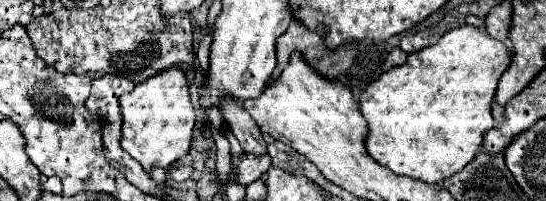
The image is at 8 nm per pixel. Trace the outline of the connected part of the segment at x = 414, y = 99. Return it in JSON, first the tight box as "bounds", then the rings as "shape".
{"bounds":[357,25,511,183],"shape":[[[471,25],[451,29],[437,45],[415,51],[403,65],[397,65],[385,71],[377,81],[371,81],[371,85],[367,85],[359,95],[357,103],[369,125],[365,137],[367,153],[389,171],[423,183],[439,183],[441,179],[459,173],[477,155],[483,133],[493,127],[491,101],[509,63],[511,57],[505,45]]]}

